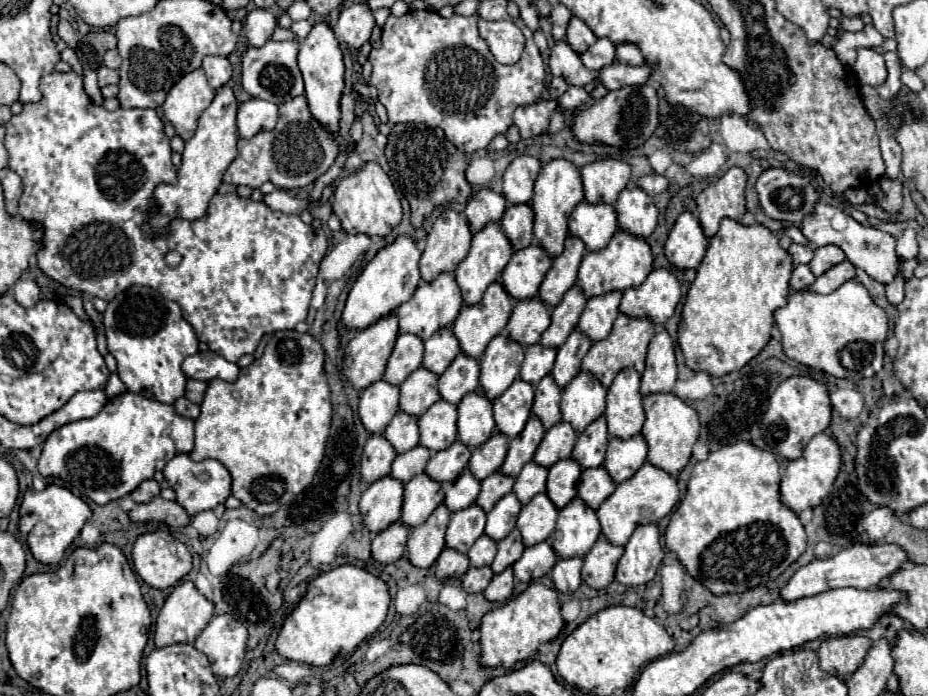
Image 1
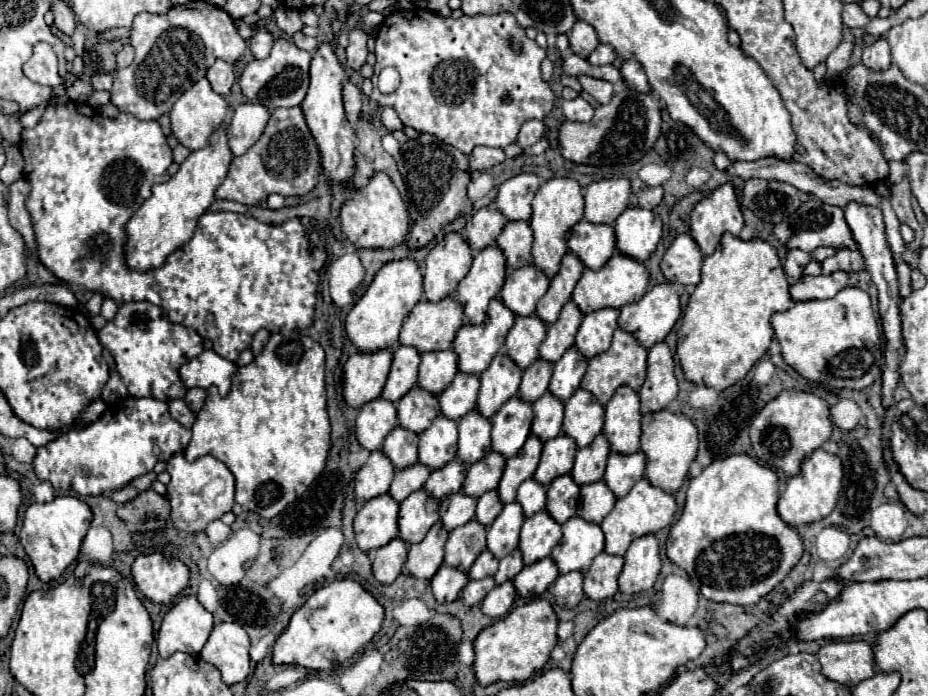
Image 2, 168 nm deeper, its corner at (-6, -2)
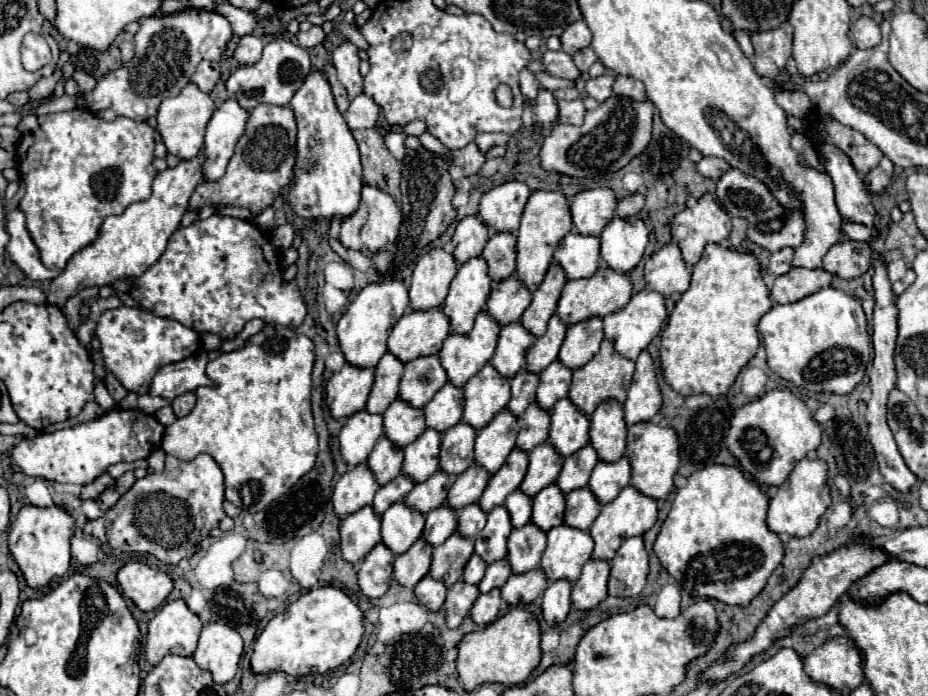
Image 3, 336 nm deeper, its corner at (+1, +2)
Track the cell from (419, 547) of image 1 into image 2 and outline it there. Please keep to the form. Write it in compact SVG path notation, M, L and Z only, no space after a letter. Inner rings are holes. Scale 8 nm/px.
M435 523L421 543L409 547L409 557L405 567L411 577L429 581L437 573L437 569L443 563L443 547L447 535L449 531L443 527L443 523Z

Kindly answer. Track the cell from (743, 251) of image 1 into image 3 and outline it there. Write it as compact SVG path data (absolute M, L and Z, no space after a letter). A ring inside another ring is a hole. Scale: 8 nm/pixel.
M708 243L702 259L692 269L690 289L682 293L662 333L660 359L662 359L664 379L668 381L668 385L686 397L696 393L708 393L712 397L724 395L730 389L730 385L736 381L740 369L756 355L756 349L760 347L760 337L756 327L760 317L772 305L774 301L770 297L770 289L764 283L764 277L760 273L760 263L754 253L740 253L736 249L728 249L718 243Z

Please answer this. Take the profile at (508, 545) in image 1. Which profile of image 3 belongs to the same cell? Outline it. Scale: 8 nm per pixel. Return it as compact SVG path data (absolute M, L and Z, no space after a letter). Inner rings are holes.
M504 557L504 559L498 559L498 561L494 561L494 563L490 563L488 569L486 569L484 579L478 583L480 593L488 593L490 589L502 587L510 575L512 575L512 569L510 569L510 563L508 563L506 557Z

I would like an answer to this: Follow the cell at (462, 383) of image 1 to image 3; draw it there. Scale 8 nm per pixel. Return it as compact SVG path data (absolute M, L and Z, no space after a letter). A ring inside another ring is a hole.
M448 381L424 407L426 425L442 433L462 419L462 411L464 411L464 389Z

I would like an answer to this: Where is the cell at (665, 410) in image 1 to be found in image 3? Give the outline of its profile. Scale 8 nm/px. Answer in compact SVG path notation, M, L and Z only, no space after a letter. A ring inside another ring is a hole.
M652 421L634 423L628 427L628 449L626 457L630 457L632 465L632 479L630 485L636 487L640 493L652 499L666 499L674 487L674 473L680 465L680 445L678 433L672 427L662 427Z

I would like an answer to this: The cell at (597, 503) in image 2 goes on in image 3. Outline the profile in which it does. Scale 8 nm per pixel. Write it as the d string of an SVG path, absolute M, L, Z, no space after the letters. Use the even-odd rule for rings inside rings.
M574 489L566 495L566 511L564 511L564 523L582 531L588 531L592 521L598 517L602 505L594 497L594 493L584 489Z

